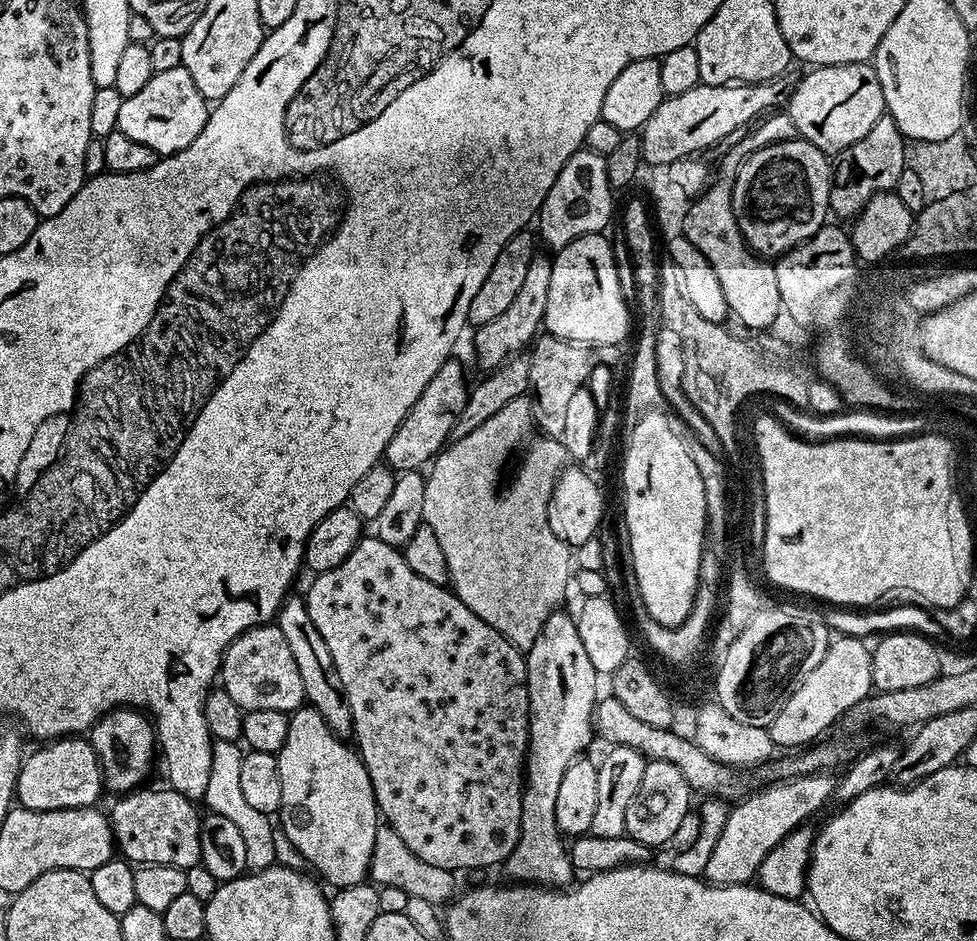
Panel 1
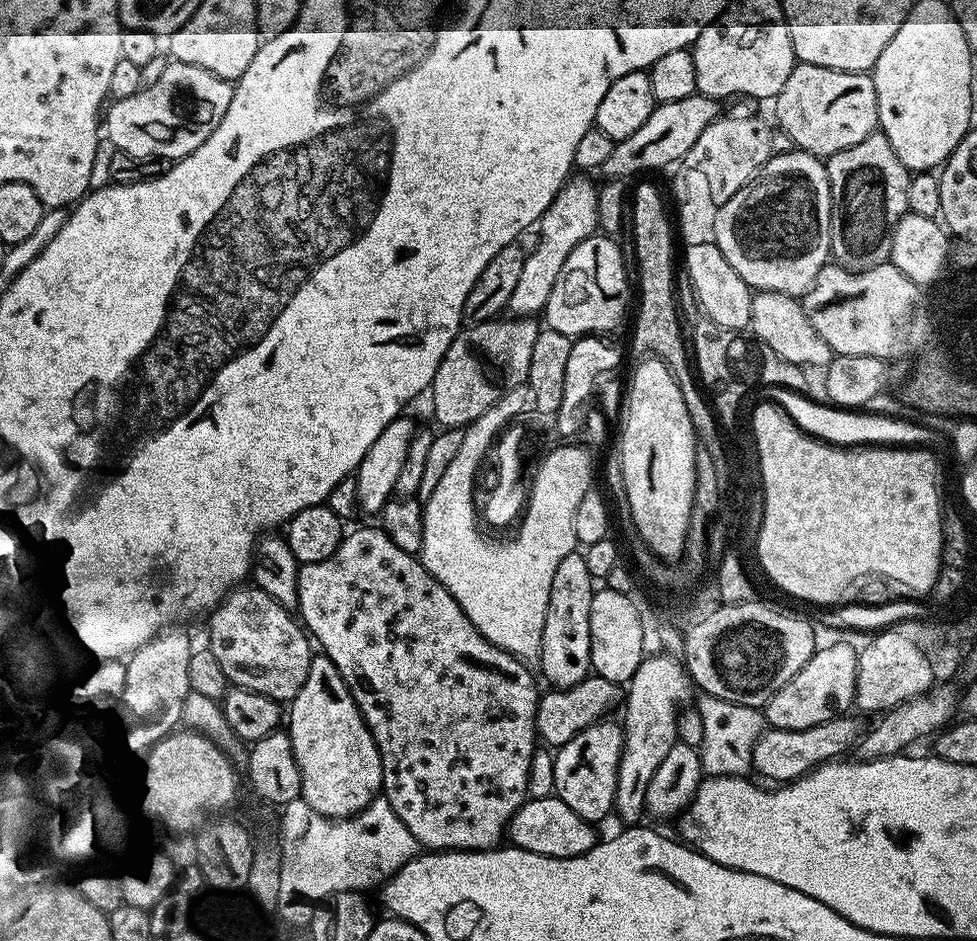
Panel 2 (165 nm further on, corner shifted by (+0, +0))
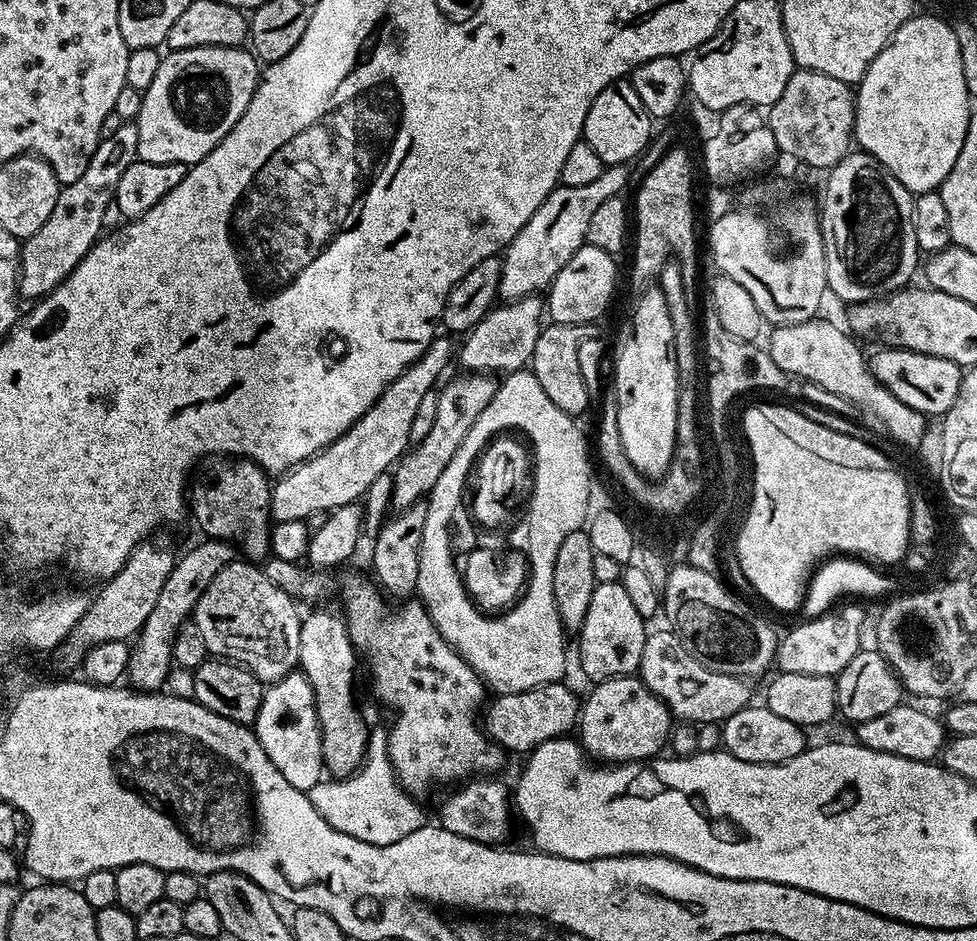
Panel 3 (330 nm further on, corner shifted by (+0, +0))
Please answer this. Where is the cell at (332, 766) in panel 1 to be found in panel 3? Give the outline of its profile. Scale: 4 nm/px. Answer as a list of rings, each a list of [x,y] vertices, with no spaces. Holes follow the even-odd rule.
[[[320,608],[303,617],[300,622],[300,633],[298,634],[298,665],[299,671],[310,682],[314,692],[314,706],[316,717],[320,723],[320,737],[322,738],[322,758],[324,767],[333,777],[343,778],[355,772],[364,761],[364,754],[368,750],[369,725],[364,725],[360,712],[356,709],[356,692],[352,687],[356,684],[356,660],[358,664],[358,653],[348,637],[348,625],[344,623],[339,615],[336,616],[326,609]]]

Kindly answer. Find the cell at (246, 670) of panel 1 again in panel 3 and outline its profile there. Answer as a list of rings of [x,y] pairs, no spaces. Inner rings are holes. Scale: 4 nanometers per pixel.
[[[237,558],[206,586],[202,598],[198,598],[194,609],[194,627],[198,634],[202,634],[202,642],[206,642],[206,650],[213,657],[221,660],[230,660],[240,667],[250,670],[250,674],[270,685],[275,680],[286,678],[286,674],[297,671],[300,659],[298,658],[298,634],[302,612],[299,612],[297,601],[288,593],[283,592],[255,563],[244,558]]]

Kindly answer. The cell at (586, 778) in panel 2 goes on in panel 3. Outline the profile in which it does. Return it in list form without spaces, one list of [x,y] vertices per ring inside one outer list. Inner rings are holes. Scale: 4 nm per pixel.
[[[639,675],[612,676],[593,683],[590,693],[583,697],[578,739],[593,761],[608,766],[631,764],[659,757],[669,743],[673,727],[672,713]]]

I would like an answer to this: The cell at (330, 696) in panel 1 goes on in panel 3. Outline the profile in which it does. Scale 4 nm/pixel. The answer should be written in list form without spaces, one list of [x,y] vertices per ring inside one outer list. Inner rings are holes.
[[[209,459],[195,473],[190,484],[190,516],[196,519],[197,526],[204,531],[203,535],[213,540],[226,540],[235,544],[237,549],[252,562],[267,561],[272,551],[271,506],[272,489],[269,477],[264,469],[252,460]]]

